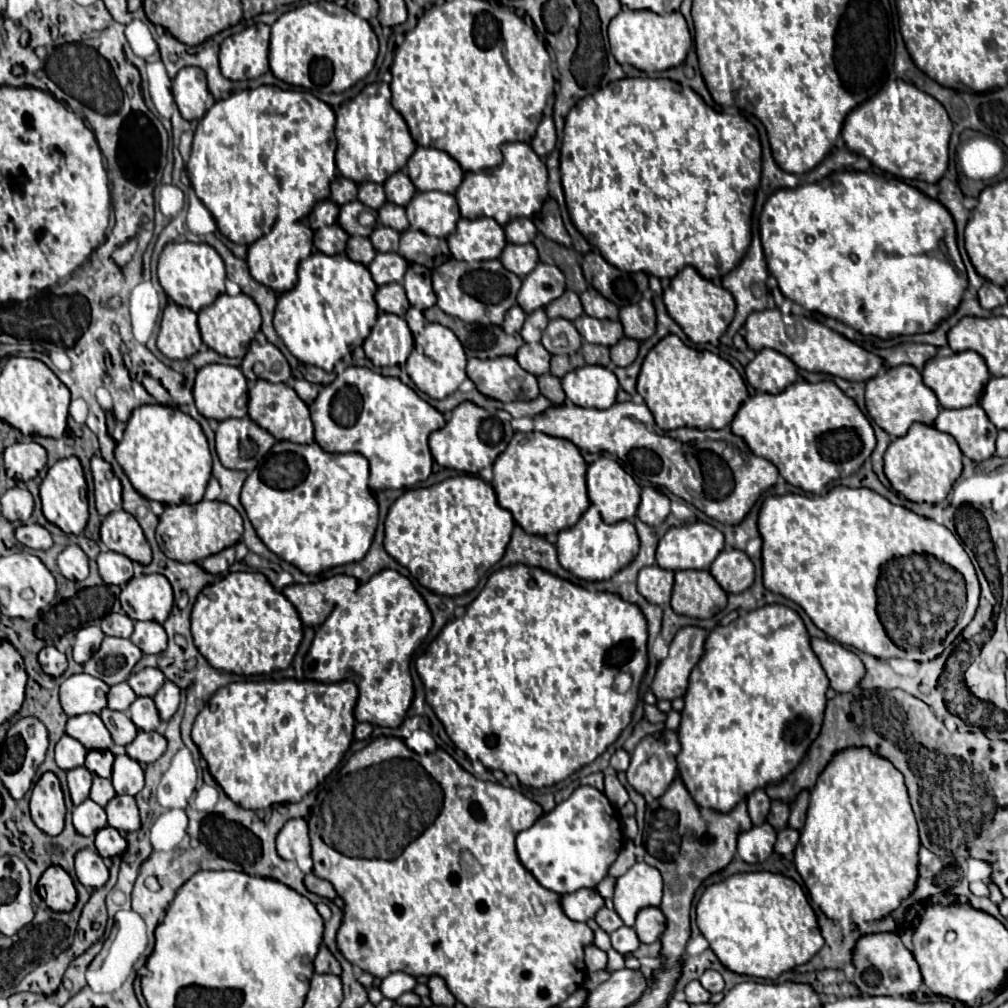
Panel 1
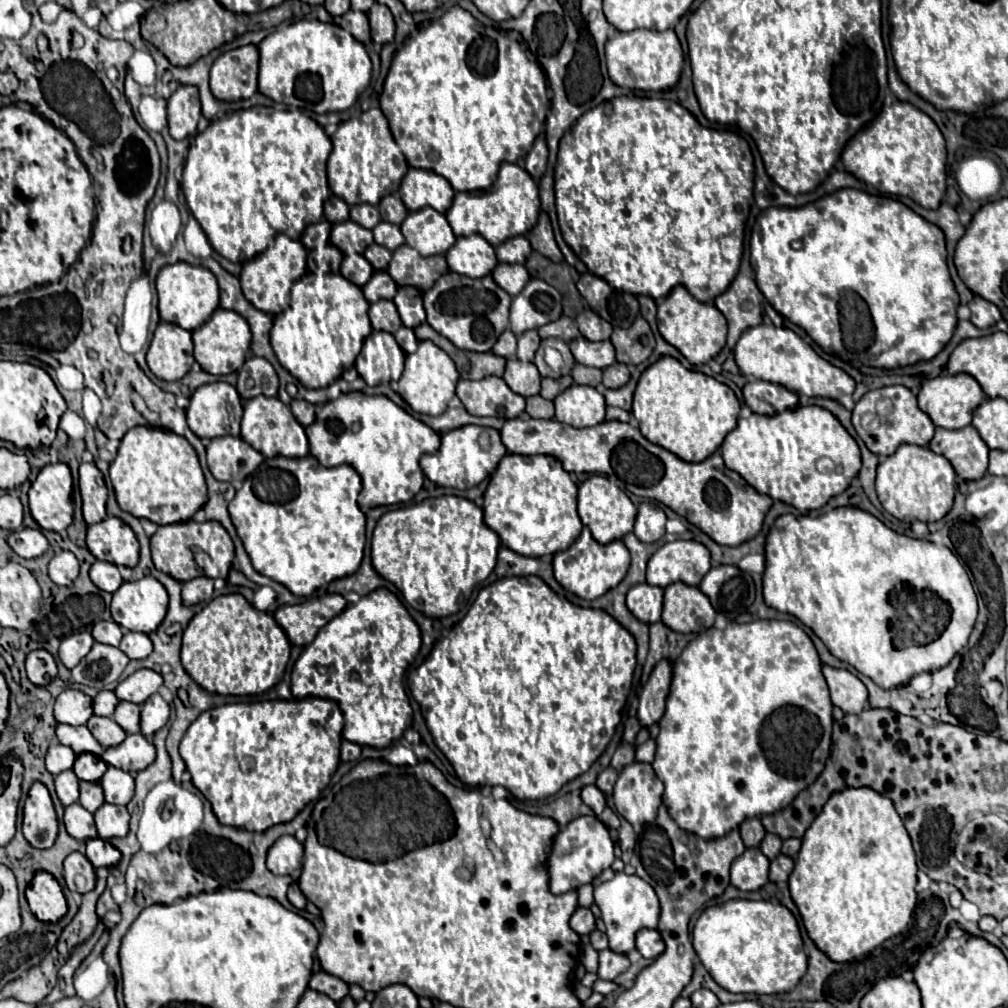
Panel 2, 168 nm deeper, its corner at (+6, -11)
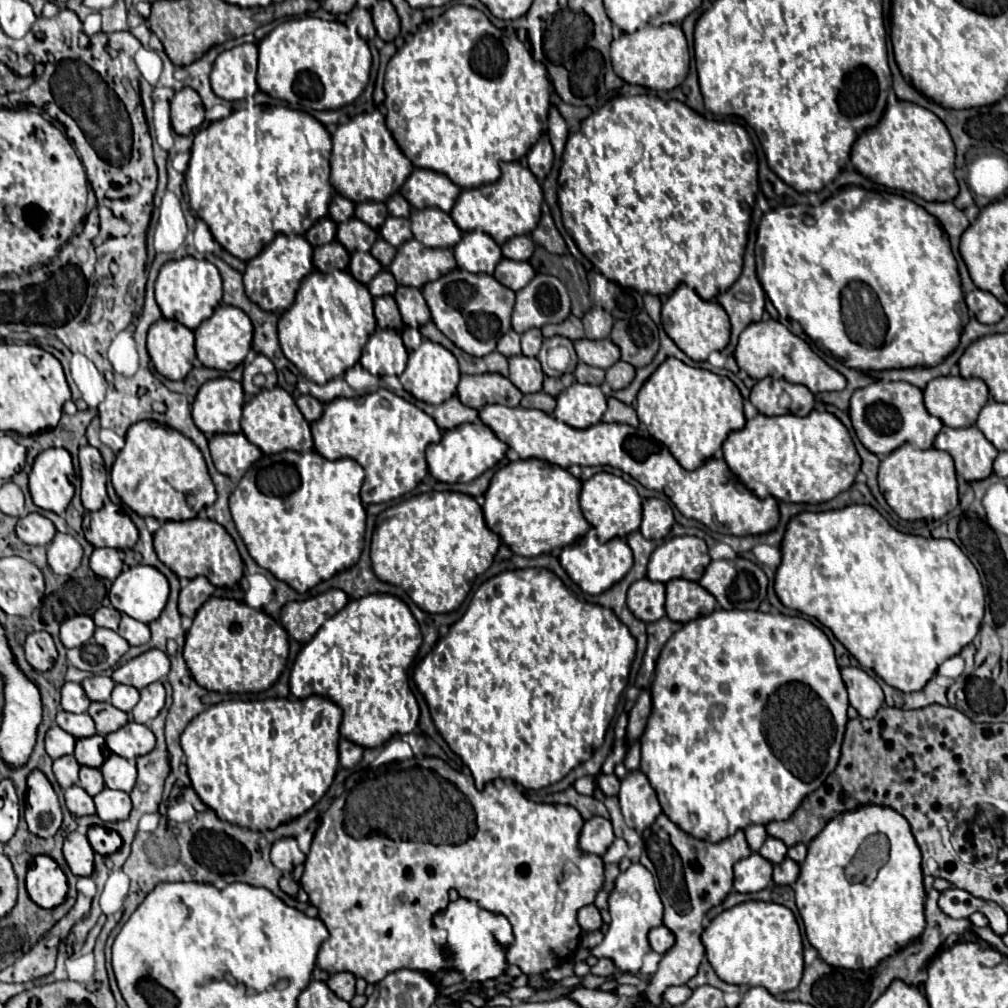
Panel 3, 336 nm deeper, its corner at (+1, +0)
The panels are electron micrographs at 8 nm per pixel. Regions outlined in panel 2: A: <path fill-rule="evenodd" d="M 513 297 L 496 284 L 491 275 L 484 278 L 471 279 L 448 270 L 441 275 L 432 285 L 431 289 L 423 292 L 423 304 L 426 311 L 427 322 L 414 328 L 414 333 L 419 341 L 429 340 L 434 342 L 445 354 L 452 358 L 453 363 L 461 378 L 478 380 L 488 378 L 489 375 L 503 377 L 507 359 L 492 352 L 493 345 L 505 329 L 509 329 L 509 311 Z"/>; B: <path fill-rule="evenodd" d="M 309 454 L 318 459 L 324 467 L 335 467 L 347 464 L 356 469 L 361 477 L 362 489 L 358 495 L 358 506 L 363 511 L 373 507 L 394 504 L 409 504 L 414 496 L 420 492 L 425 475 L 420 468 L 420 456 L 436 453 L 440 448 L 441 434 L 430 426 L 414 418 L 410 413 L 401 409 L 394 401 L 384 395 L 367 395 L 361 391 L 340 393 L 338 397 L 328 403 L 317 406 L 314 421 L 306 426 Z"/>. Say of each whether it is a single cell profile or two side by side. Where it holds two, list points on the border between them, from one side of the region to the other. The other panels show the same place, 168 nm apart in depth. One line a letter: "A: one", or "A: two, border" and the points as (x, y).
A: two, border (427, 321), (434, 329), (460, 348), (479, 352), (491, 350)
B: one

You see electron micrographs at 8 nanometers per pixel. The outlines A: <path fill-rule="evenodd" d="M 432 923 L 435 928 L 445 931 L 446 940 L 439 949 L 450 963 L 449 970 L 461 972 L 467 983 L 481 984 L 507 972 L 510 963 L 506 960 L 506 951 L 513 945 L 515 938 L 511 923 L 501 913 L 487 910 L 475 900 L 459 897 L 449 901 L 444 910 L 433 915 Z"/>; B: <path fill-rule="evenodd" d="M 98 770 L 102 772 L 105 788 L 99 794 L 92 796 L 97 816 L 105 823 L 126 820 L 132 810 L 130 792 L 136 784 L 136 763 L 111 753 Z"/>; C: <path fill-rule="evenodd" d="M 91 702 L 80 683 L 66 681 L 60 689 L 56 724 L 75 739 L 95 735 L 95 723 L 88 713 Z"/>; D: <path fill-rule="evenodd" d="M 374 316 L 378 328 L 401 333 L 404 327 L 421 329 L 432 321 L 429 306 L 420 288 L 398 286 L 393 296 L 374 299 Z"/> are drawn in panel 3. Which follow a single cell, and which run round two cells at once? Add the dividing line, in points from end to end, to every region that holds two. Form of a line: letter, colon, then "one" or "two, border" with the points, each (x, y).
A: one
B: two, border (105, 787), (121, 789), (129, 793)
C: two, border (60, 709), (62, 708), (74, 713), (87, 712)
D: two, border (393, 296), (401, 316), (401, 321), (405, 325)

